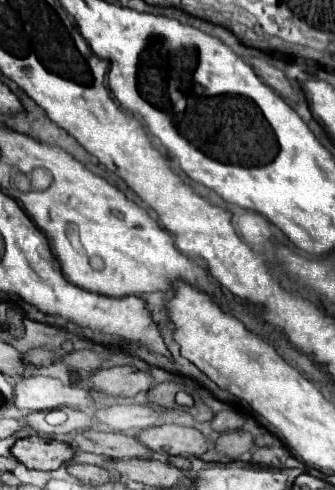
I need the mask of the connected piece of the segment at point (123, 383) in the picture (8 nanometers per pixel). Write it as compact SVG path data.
M117 366L91 376L91 388L109 396L117 396L117 392L123 392L121 396L135 396L137 392L147 392L151 386L151 376L133 366Z

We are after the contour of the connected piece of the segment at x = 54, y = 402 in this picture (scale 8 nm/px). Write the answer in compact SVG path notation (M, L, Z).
M29 376L15 384L15 406L21 410L53 410L61 406L87 406L91 394L87 388L71 388L55 378Z

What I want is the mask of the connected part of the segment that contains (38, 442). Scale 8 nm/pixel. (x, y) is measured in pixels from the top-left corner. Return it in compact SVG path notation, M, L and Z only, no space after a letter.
M27 436L17 438L11 446L11 456L25 464L29 470L55 470L61 464L69 462L73 456L73 448L65 442L43 438L43 436Z

